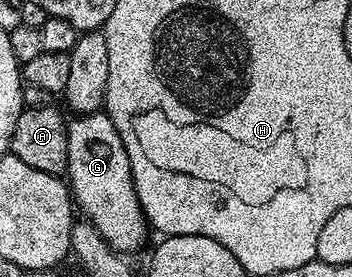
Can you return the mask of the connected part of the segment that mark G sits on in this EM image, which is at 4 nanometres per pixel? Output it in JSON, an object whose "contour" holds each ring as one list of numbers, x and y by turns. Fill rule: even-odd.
{"contour":[[103,111,77,115,68,120,68,170,67,183,77,209,83,219,93,224,106,238,108,245,118,253,129,254,144,244,150,233,150,225,144,219,144,211,138,202,138,194,132,181,130,158,126,146]]}

